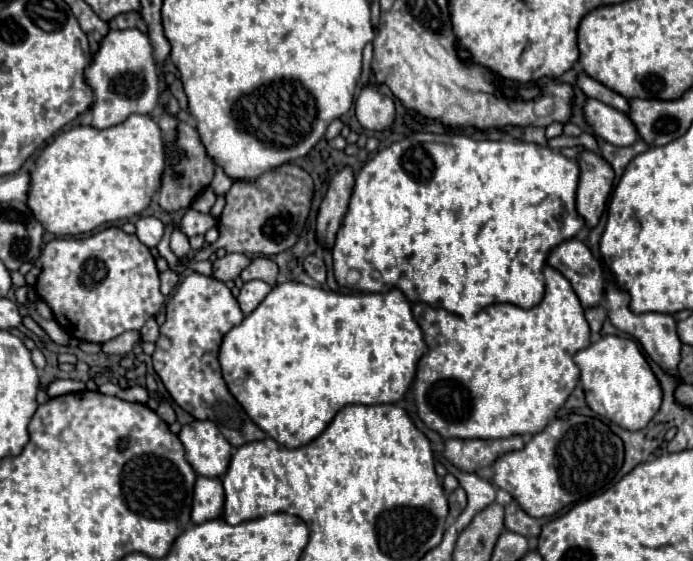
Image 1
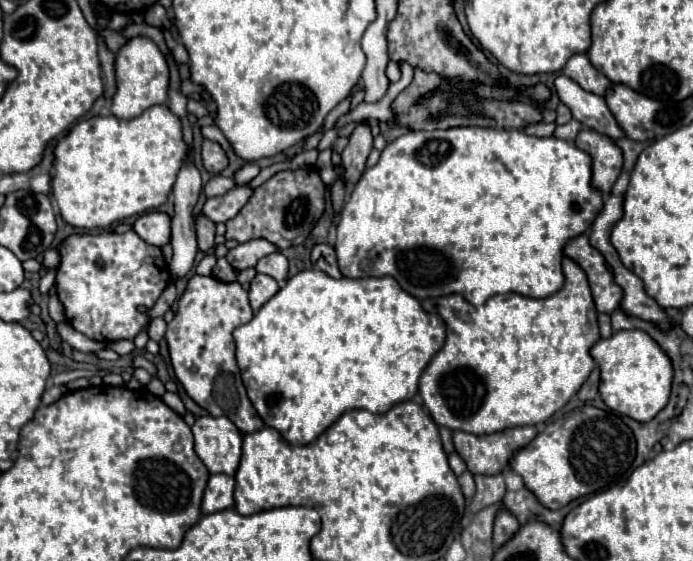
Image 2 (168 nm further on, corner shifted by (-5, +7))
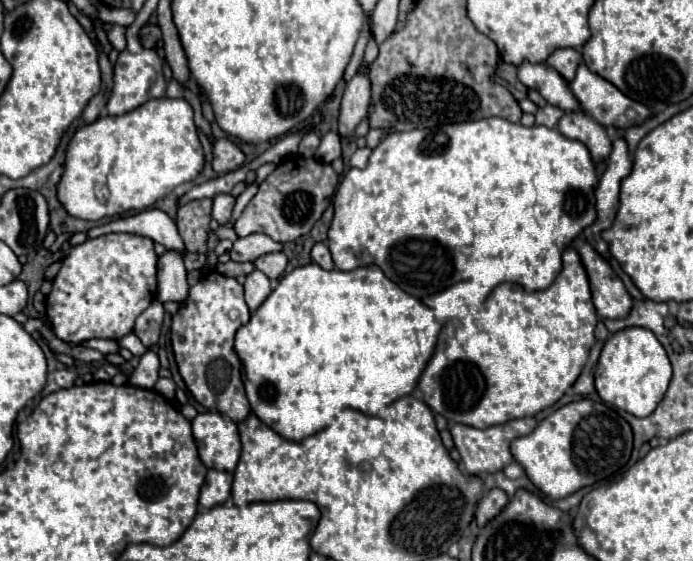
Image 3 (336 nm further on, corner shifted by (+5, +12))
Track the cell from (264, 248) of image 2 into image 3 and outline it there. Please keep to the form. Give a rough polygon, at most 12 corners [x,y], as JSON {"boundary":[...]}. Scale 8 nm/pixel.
{"boundary":[[250,234],[234,242],[230,258],[252,262],[282,250],[266,234]]}

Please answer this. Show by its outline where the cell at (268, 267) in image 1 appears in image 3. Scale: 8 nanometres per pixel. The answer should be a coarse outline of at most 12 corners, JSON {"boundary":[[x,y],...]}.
{"boundary":[[284,252],[256,258],[254,266],[276,284],[286,268]]}

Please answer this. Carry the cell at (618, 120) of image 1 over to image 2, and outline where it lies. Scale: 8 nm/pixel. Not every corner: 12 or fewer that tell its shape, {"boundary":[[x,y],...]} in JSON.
{"boundary":[[566,75],[552,89],[572,117],[612,139],[624,137],[600,95]]}

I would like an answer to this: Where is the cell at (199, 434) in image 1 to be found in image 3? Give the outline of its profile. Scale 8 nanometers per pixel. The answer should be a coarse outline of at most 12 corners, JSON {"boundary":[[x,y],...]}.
{"boundary":[[220,412],[192,420],[206,468],[234,472],[236,422]]}

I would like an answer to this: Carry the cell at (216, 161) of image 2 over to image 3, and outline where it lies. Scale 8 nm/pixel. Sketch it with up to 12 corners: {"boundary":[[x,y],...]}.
{"boundary":[[230,140],[212,146],[212,168],[226,174],[240,168],[244,154]]}

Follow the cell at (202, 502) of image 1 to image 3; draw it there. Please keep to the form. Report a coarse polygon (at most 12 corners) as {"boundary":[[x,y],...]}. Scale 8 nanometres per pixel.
{"boundary":[[208,470],[198,504],[212,508],[230,496],[232,474]]}

